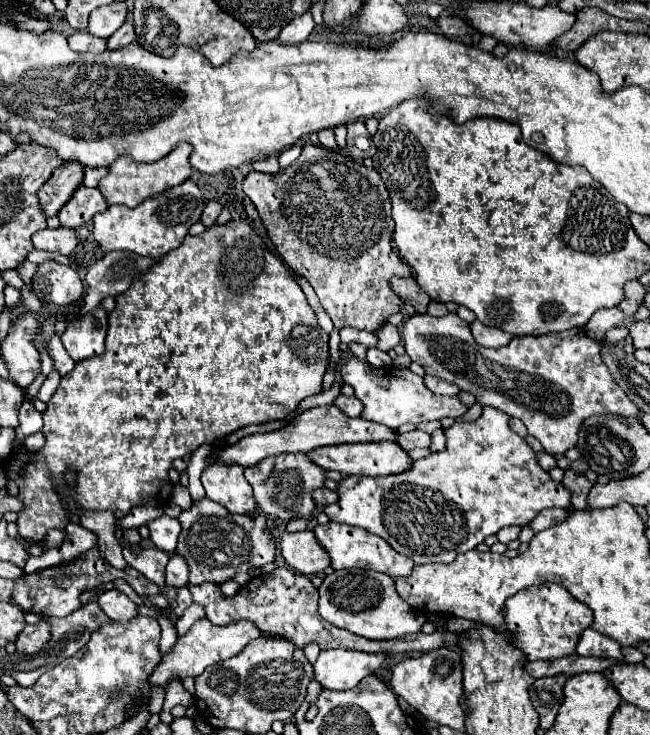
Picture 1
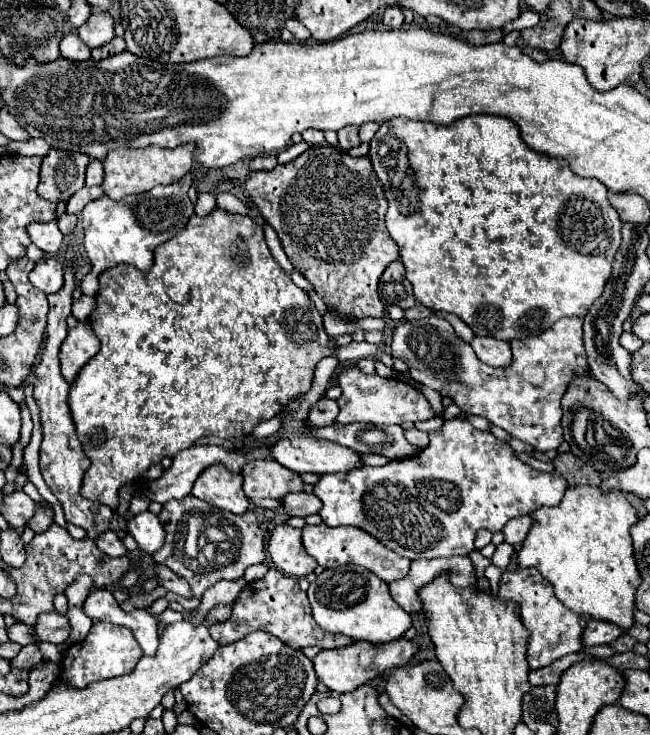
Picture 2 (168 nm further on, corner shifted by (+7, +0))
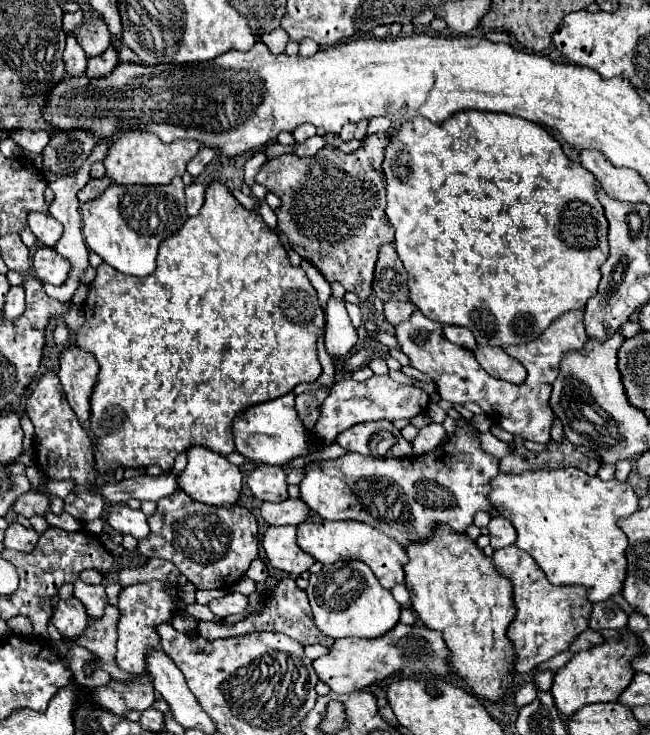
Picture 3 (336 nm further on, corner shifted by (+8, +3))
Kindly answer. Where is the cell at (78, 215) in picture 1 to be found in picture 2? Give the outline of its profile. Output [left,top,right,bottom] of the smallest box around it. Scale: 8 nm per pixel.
[67,187,103,215]

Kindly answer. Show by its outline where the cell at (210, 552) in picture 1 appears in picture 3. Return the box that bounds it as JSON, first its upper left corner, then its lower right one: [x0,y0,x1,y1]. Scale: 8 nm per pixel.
[138,490,258,590]

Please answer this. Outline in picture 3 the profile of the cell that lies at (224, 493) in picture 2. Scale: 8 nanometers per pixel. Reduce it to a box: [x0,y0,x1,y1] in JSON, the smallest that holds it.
[182,446,242,506]

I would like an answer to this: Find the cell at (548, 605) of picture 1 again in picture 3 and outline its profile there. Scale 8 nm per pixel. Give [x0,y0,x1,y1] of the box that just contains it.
[492,546,592,672]

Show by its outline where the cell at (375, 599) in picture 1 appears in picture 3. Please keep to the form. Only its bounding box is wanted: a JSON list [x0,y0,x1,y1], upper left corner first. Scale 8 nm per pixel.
[306,560,402,638]

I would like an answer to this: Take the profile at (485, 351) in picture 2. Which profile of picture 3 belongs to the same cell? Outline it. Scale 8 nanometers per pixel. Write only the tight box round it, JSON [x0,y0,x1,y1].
[474,346,526,384]

